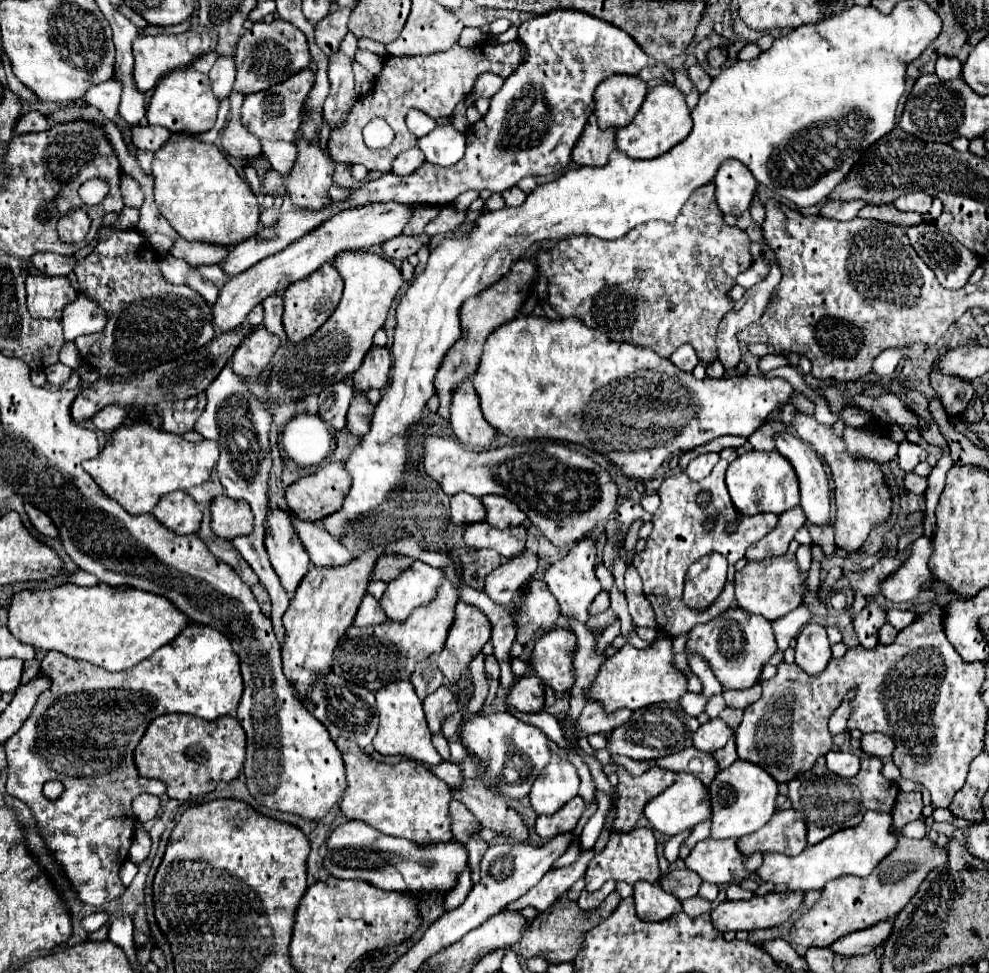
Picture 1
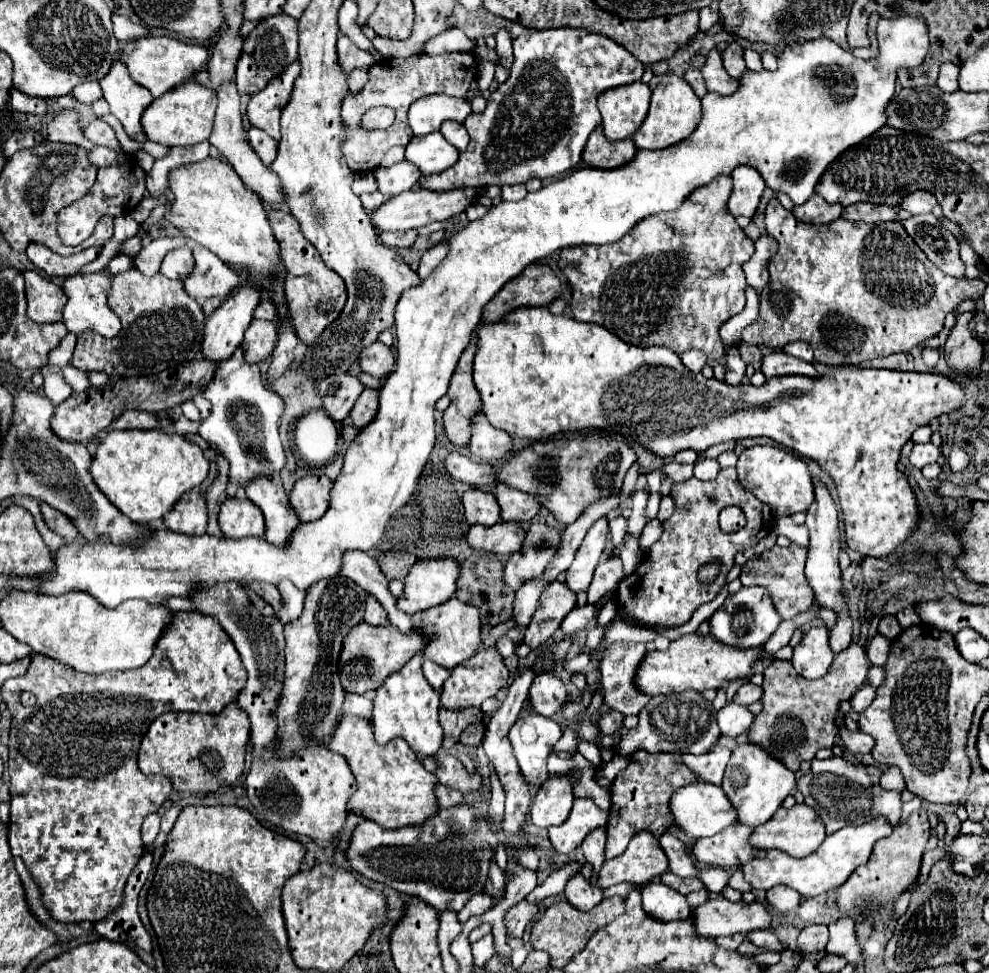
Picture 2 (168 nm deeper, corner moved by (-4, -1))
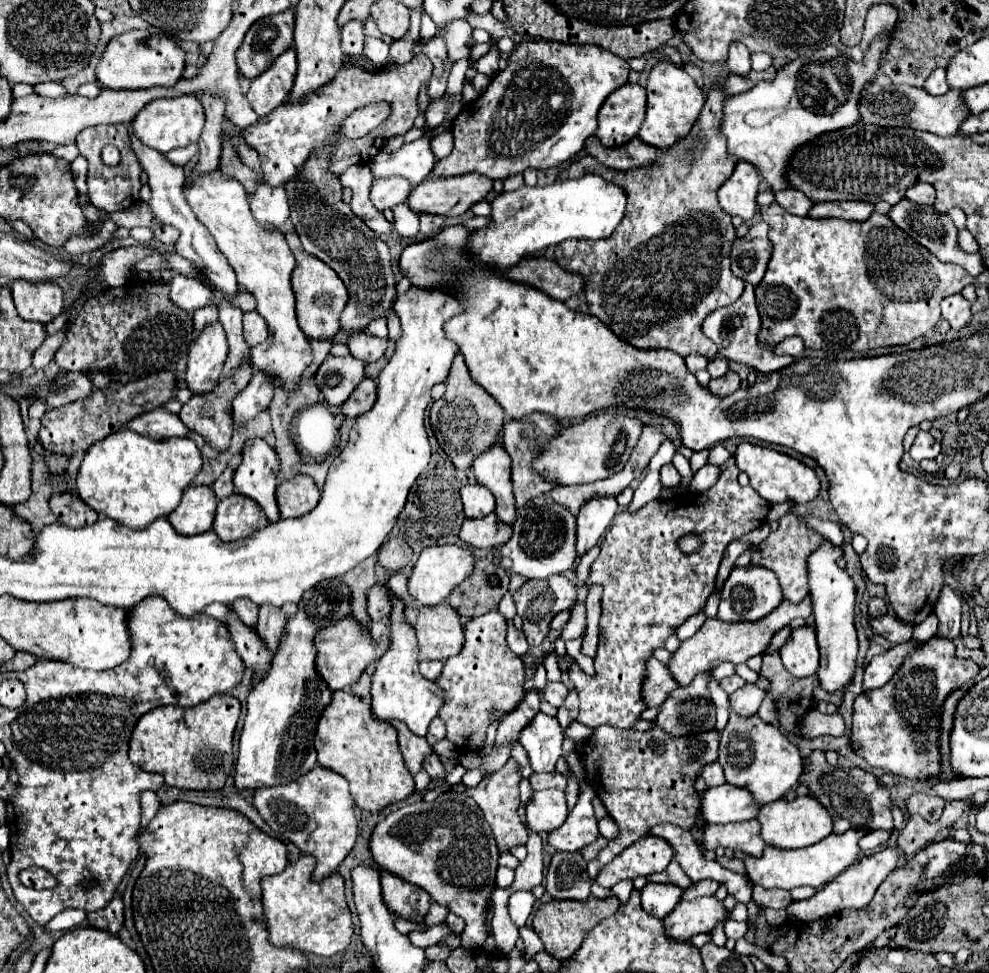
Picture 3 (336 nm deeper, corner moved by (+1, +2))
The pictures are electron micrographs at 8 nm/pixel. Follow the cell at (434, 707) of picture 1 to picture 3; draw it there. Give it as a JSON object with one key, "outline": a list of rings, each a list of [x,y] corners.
{"outline":[[[437,716],[437,718],[433,718],[425,740],[427,740],[429,744],[435,744],[435,742],[439,742],[439,740],[443,740],[443,738],[445,738],[445,722]]]}

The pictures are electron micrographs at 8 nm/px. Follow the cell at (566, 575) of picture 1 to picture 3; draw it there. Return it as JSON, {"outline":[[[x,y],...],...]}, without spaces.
{"outline":[[[595,496],[589,498],[577,514],[577,550],[583,556],[593,548],[599,538],[605,534],[613,516],[617,514],[619,504],[615,496]]]}

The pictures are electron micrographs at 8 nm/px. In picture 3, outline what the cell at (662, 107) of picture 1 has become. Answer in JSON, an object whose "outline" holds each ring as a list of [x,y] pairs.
{"outline":[[[657,62],[649,72],[645,90],[647,90],[647,116],[639,130],[639,138],[659,150],[667,150],[689,134],[691,126],[695,124],[705,104],[705,94],[695,84],[695,80],[673,62]]]}

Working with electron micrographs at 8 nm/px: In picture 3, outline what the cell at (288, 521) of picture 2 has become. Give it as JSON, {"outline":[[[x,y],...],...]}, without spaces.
{"outline":[[[251,438],[243,446],[243,458],[233,472],[235,492],[253,498],[271,522],[279,520],[279,508],[275,502],[279,460],[277,452],[263,440]]]}

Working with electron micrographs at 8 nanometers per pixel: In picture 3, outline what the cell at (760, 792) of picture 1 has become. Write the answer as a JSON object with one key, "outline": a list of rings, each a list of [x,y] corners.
{"outline":[[[729,710],[729,722],[721,732],[721,748],[719,748],[719,764],[725,770],[725,778],[729,784],[739,788],[749,788],[761,804],[775,802],[783,798],[789,790],[793,790],[803,774],[803,756],[797,744],[791,742],[787,734],[779,728],[763,722],[757,714],[755,716],[739,716],[737,712]]]}

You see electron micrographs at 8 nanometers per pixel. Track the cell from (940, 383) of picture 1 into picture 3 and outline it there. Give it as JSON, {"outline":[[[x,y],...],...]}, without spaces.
{"outline":[[[953,294],[943,298],[941,312],[943,318],[951,324],[951,328],[963,328],[971,320],[971,302],[965,300],[961,294]]]}

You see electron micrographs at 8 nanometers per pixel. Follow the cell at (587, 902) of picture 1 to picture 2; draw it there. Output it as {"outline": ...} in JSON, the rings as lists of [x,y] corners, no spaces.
{"outline":[[[574,875],[564,889],[568,901],[578,911],[590,911],[594,905],[598,905],[604,897],[604,891],[600,887],[592,887],[582,875]]]}

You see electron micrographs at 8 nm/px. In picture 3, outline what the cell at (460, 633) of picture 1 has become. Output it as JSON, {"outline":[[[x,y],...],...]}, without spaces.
{"outline":[[[449,604],[407,606],[403,614],[417,632],[417,660],[447,660],[461,650],[463,624]]]}

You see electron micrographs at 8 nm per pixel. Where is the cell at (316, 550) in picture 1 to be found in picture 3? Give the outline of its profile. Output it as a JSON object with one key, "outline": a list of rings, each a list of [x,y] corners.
{"outline":[[[393,596],[393,612],[391,612],[391,644],[389,650],[377,660],[375,672],[373,672],[373,686],[371,686],[371,710],[377,720],[389,722],[389,720],[401,720],[409,726],[409,730],[417,736],[425,736],[431,720],[439,714],[443,700],[443,690],[437,686],[437,682],[431,682],[421,676],[417,668],[417,638],[413,628],[405,624],[403,608],[405,602],[401,598]]]}

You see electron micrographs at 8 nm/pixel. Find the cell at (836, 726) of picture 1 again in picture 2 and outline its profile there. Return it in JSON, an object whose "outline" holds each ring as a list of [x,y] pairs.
{"outline":[[[862,685],[862,687],[856,691],[856,695],[850,699],[852,711],[854,711],[854,713],[862,713],[862,711],[872,703],[874,693],[876,693],[874,687],[870,687],[870,685]]]}

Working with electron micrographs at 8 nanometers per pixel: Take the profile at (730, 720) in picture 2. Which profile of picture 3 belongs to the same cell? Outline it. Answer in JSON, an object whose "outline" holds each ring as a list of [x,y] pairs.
{"outline":[[[749,682],[743,688],[739,688],[735,694],[729,696],[733,710],[741,712],[741,716],[757,714],[763,698],[765,698],[765,690],[757,688],[757,684],[749,684]]]}

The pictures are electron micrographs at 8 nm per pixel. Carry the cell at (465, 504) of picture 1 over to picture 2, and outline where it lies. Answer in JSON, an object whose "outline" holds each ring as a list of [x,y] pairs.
{"outline":[[[470,489],[462,495],[464,517],[470,525],[496,525],[500,521],[500,507],[494,493],[482,489]]]}

